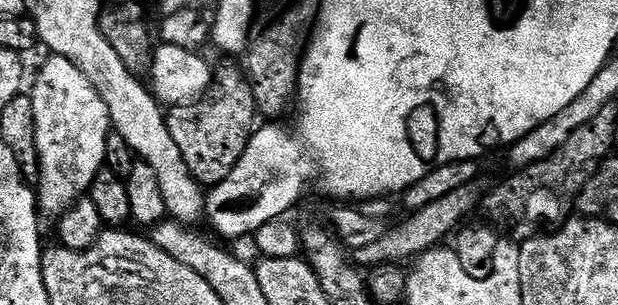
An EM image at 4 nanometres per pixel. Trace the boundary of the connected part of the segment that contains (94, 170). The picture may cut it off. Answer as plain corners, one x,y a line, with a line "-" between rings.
55,56
49,57
49,62
40,70
40,75
36,78
36,83
33,84
32,90
30,86
30,97
34,104
34,124
36,125
36,151
40,157
40,173
38,175
38,206
41,211
44,210
48,214
60,216
65,211
71,209
81,196
89,193
94,176
98,176
100,170
105,169
104,157
106,156
106,140
108,135
113,133
112,121
110,120
110,108
106,108
106,100
102,100
102,96
98,92
98,88
94,88
94,84
74,65
70,60
58,58

